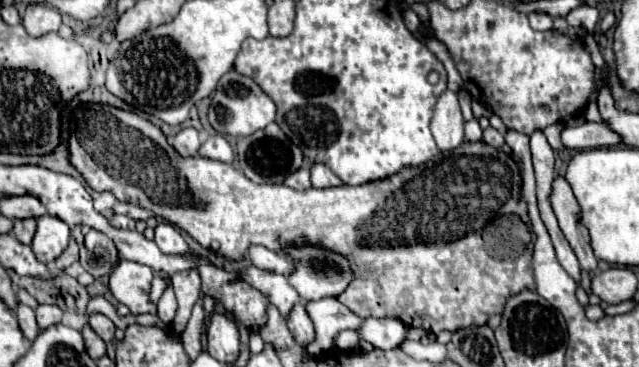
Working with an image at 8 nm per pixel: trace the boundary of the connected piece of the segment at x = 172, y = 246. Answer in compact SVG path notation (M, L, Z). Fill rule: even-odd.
M169 222L157 224L155 242L161 248L161 252L165 252L165 254L189 254L187 242L179 234L179 230L173 224L169 224Z

